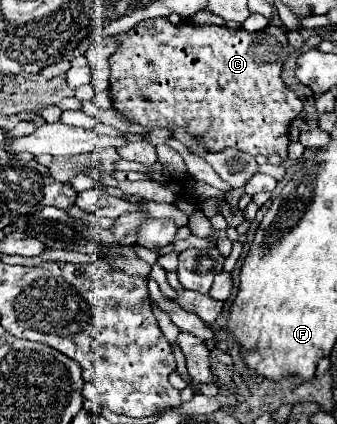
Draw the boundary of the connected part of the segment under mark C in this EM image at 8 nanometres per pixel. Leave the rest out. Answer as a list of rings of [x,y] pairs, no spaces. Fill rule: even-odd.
[[[154,18],[154,20],[146,20],[140,22],[136,26],[132,26],[128,32],[114,36],[118,42],[116,52],[108,58],[110,62],[110,98],[114,108],[130,122],[136,122],[140,126],[144,126],[146,130],[154,130],[154,128],[184,128],[190,136],[198,138],[204,148],[208,152],[222,152],[224,148],[236,148],[240,152],[246,154],[262,154],[262,156],[270,156],[270,154],[278,154],[280,158],[286,158],[286,148],[288,148],[288,126],[290,122],[298,116],[298,112],[302,110],[302,102],[300,98],[282,82],[280,78],[280,70],[282,70],[282,62],[290,56],[290,44],[286,38],[286,32],[282,28],[276,26],[268,26],[260,32],[246,32],[244,28],[226,28],[226,26],[214,26],[214,24],[192,24],[192,22],[180,22],[180,24],[172,24],[168,22],[168,18]]]

